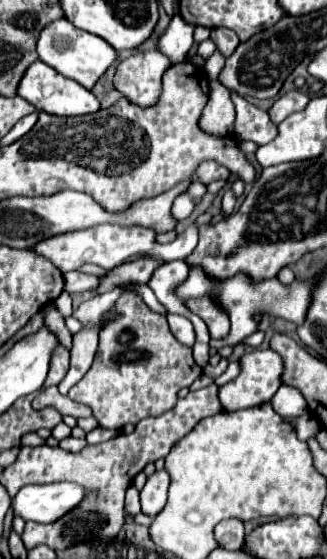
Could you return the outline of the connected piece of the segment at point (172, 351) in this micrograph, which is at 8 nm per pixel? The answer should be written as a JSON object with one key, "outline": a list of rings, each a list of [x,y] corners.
{"outline":[[[135,293],[121,295],[115,307],[121,311],[121,319],[109,323],[99,333],[99,347],[91,369],[69,391],[73,401],[91,407],[93,417],[105,429],[119,429],[125,423],[135,425],[145,417],[163,415],[175,407],[179,389],[189,387],[201,375],[191,349],[173,337],[165,315],[153,313]]]}

